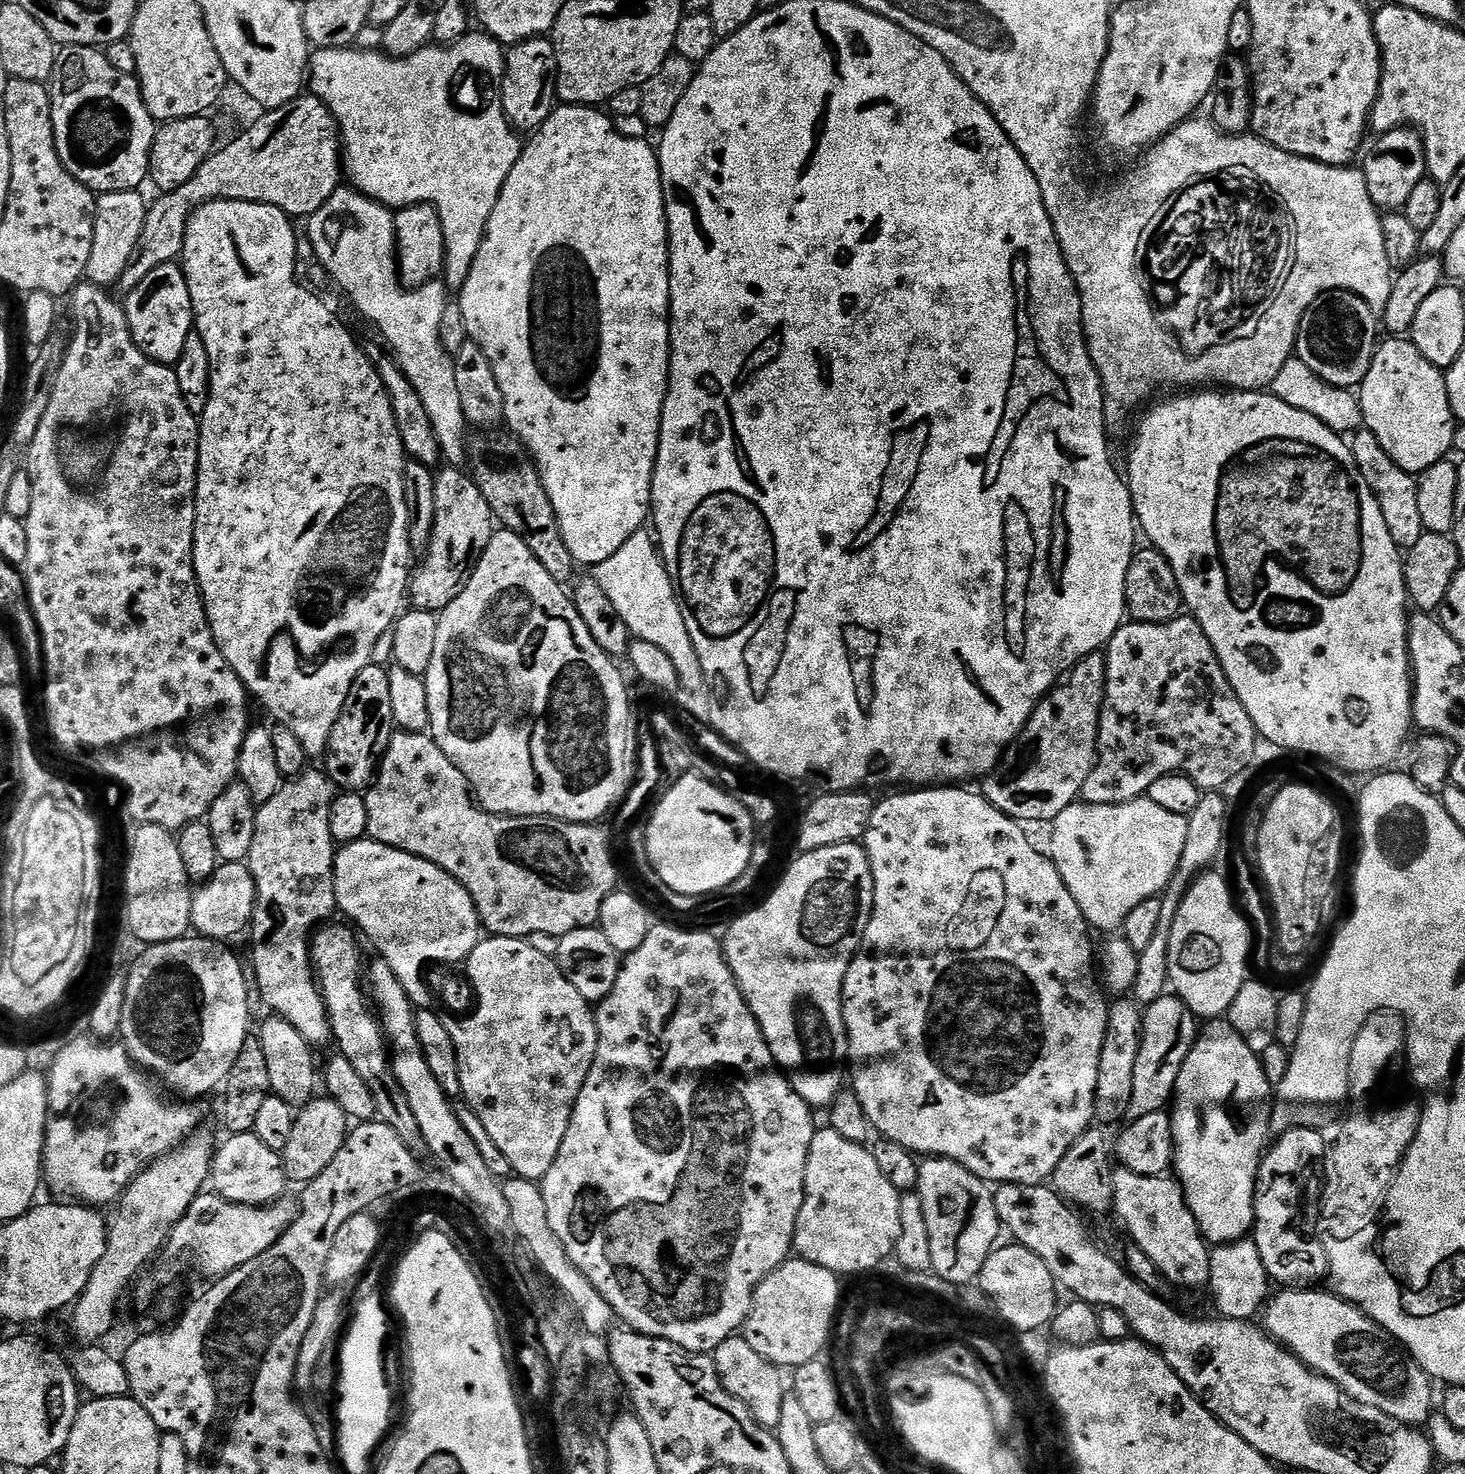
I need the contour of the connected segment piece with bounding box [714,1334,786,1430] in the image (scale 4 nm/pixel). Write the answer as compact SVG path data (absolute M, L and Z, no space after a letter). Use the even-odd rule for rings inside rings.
M740 1334L722 1342L716 1348L714 1359L724 1389L738 1398L738 1402L750 1410L750 1414L763 1428L776 1429L778 1420L782 1418L782 1402L786 1395L786 1380L780 1377L781 1369L762 1358L762 1354L758 1354L758 1350L754 1350L754 1346L750 1346L750 1342L746 1342Z

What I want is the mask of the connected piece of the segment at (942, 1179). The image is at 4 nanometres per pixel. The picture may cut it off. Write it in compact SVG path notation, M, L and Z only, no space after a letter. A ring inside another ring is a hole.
M934 1156L921 1163L915 1191L920 1193L922 1214L926 1214L932 1271L946 1282L973 1283L979 1277L988 1256L997 1247L996 1239L1000 1232L1002 1236L993 1189L958 1162Z

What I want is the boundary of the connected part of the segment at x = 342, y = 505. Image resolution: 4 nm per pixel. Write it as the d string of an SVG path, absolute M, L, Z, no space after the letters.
M211 200L201 208L193 208L192 216L188 219L186 234L184 235L184 250L182 253L182 267L186 286L190 290L190 302L192 303L192 319L194 330L206 342L206 354L210 354L212 369L210 370L210 394L206 402L206 410L199 416L200 421L200 453L198 454L198 474L196 475L196 525L194 526L194 570L198 578L200 593L204 599L206 618L210 622L210 630L214 634L214 642L218 642L218 650L230 662L234 674L243 682L248 689L251 699L256 700L276 719L275 723L282 728L289 728L302 742L302 750L306 750L309 758L323 757L328 750L330 734L334 730L334 722L342 714L342 706L350 694L350 686L354 686L354 678L366 665L372 663L374 654L374 642L386 634L386 630L395 625L402 609L406 604L406 593L410 588L410 569L413 567L414 549L408 537L408 511L406 510L406 498L404 497L404 466L406 457L404 447L398 434L398 426L394 422L394 410L392 409L392 398L388 391L385 377L380 377L380 372L368 361L368 356L356 345L354 337L348 333L348 328L323 304L321 297L315 291L299 284L295 278L295 244L298 232L292 229L293 221L282 210L265 204L255 204L245 200Z

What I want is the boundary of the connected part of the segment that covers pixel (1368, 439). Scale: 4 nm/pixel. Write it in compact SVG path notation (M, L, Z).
M1360 430L1356 437L1351 437L1350 447L1354 454L1354 462L1358 462L1358 470L1376 500L1376 507L1382 510L1383 527L1390 530L1390 538L1394 538L1397 548L1412 548L1414 542L1418 542L1418 538L1422 538L1425 532L1422 526L1422 513L1418 511L1417 477L1411 472L1403 472L1393 462L1390 454L1382 450L1373 432Z

